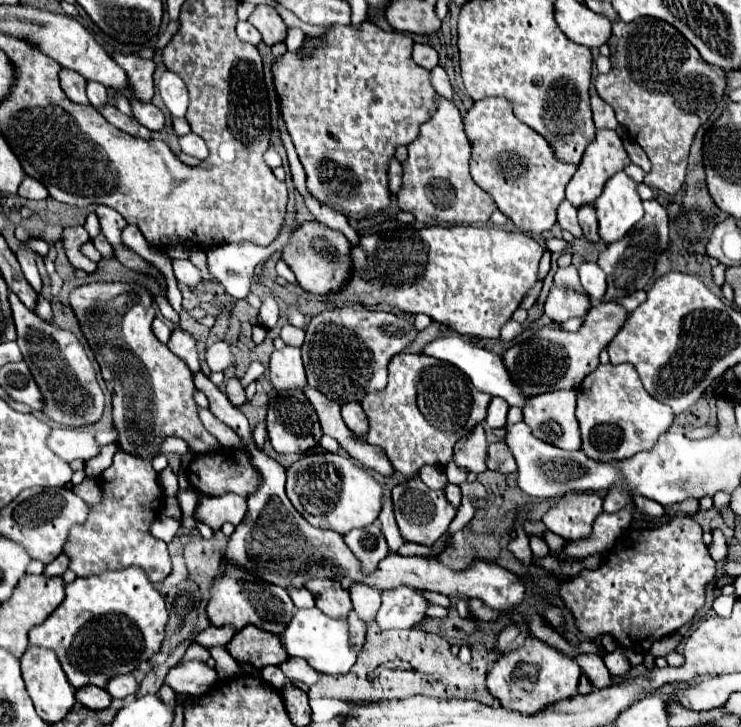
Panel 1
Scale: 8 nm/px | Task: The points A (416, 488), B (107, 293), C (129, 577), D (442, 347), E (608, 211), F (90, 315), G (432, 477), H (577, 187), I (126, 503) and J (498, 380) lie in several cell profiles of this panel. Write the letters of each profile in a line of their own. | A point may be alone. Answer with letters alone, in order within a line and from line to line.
A
B F
C
D J
E
G
H
I

